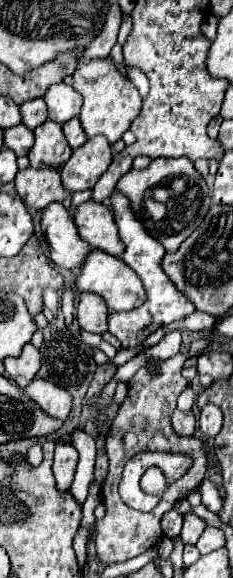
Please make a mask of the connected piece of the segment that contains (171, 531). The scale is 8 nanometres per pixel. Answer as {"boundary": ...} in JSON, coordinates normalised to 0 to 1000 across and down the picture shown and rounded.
{"boundary":[[[721,886],[721,889],[704,889],[704,896],[695,896],[695,917],[704,917],[704,924],[712,924],[721,931],[764,927],[773,917],[781,917],[781,903],[790,903],[790,896],[781,896],[781,889],[764,889],[764,886]]]}

